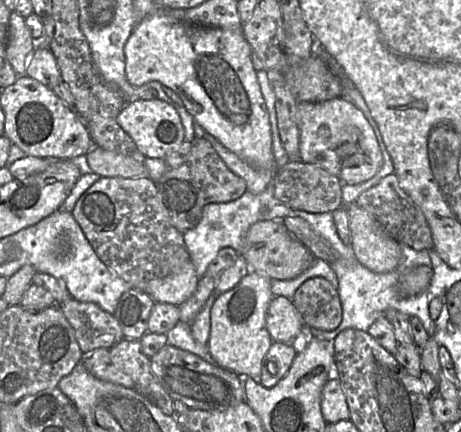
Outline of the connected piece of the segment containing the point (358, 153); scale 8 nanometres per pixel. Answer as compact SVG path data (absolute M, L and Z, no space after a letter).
M345 98L298 102L295 121L300 133L300 160L326 170L343 184L365 182L382 167L383 156L372 126L364 114Z

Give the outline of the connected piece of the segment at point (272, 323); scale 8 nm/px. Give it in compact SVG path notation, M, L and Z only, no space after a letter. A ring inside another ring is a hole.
M274 297L266 312L266 328L273 342L292 344L304 327L291 299Z

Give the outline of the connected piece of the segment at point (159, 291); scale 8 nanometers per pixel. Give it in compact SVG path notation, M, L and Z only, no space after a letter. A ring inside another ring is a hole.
M189 259L179 273L149 281L144 292L154 302L179 306L194 293L199 279L193 263Z

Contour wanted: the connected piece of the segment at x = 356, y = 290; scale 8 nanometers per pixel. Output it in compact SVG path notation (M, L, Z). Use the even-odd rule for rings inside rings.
M300 211L298 213L295 213L294 216L290 217L300 217L306 220L311 228L319 234L322 238L325 239L325 241L331 246L333 251L336 254L335 260L330 263L330 267L335 272L337 279L338 279L338 295L340 298L341 306L342 306L342 321L339 324L339 326L331 331L324 331L319 329L310 329L311 333L313 334L314 338L327 340L327 341L333 341L342 331L347 329L357 329L361 331L368 332L371 325L381 316L385 316L386 312L388 310L400 310L400 306L411 306L413 304L410 304L411 301L414 301L416 299L419 299L420 297L424 296L428 293L428 287L422 291L421 293L410 296L410 297L401 297L397 293L397 283L401 276L407 272L408 270L418 267L418 266L427 266L431 267L431 257L429 255L429 250L416 250L413 249L410 246L407 246L406 244L400 244L400 250L401 250L401 260L398 267L389 272L389 273L375 273L364 267L355 257L355 254L351 248L351 246L344 244L336 230L336 226L334 224L332 213L308 213L304 211Z

